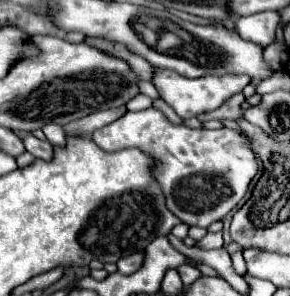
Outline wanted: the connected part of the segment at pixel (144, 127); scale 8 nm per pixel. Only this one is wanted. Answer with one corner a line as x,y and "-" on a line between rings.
153,107
137,113
129,111
115,123
93,131
91,137
107,151
127,147
147,151
157,163
155,179
165,193
169,211
183,223
205,229
215,221
223,221
225,215
237,207
259,169
259,159
251,149
249,137
239,131
227,127
209,131
203,127
191,129
183,123
175,125

